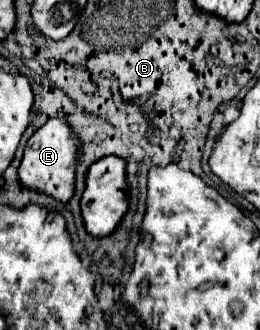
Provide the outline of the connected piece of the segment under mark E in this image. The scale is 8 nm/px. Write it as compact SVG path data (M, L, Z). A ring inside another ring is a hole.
M49 120L39 130L33 132L33 136L27 140L23 150L23 160L19 166L19 182L27 190L43 192L51 196L57 202L67 202L73 196L73 182L75 182L75 160L77 160L79 140L73 136L69 124L63 120ZM31 174L35 174L35 188L27 186L27 180L31 180Z

